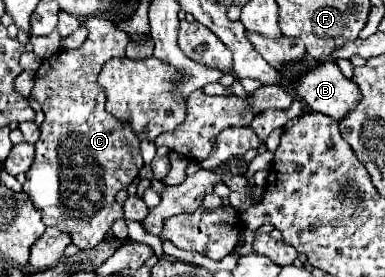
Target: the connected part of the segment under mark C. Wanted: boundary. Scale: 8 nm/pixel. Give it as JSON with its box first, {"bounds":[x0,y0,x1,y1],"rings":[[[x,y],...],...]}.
{"bounds":[24,16,144,250],"rings":[[[108,16],[88,18],[82,26],[88,30],[84,46],[56,52],[42,62],[34,76],[32,96],[40,102],[46,118],[40,126],[34,164],[24,182],[24,192],[42,212],[42,222],[70,234],[72,244],[80,250],[94,248],[104,240],[114,220],[124,216],[116,194],[128,188],[144,166],[136,132],[104,110],[106,94],[98,84],[100,68],[110,58],[124,56],[128,34],[118,30]]]}

